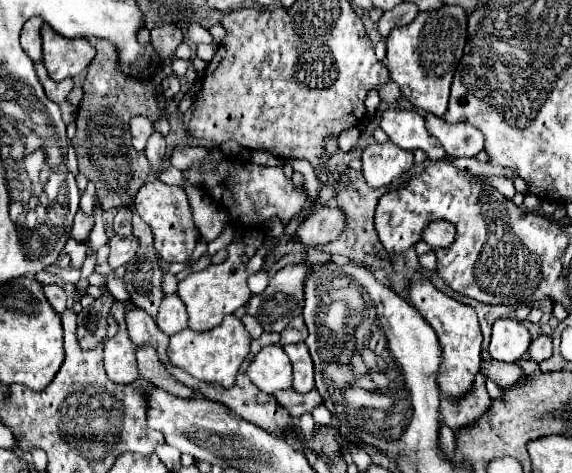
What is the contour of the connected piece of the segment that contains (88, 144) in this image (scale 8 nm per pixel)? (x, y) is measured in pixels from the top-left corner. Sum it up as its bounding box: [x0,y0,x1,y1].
[72,47,158,211]

